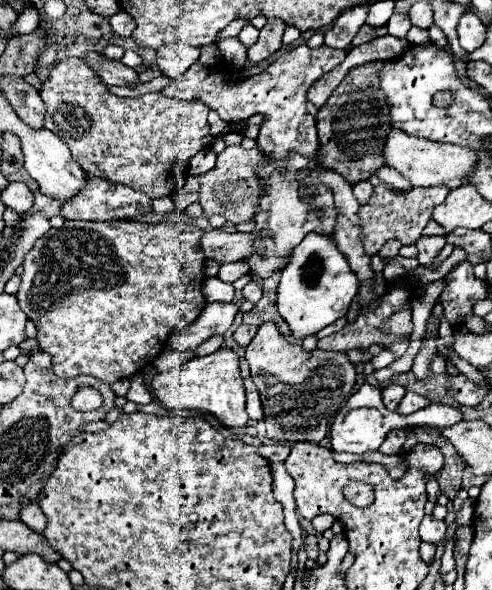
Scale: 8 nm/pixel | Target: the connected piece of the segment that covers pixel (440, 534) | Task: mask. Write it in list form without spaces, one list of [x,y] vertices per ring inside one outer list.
[[[424,516],[422,524],[420,524],[420,538],[424,542],[440,544],[446,538],[446,522],[436,520],[434,516]]]

